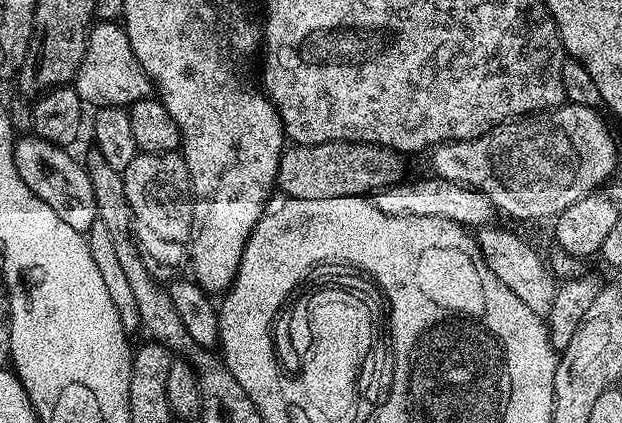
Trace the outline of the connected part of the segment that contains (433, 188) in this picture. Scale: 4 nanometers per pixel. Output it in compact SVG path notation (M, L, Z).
M427 176L395 182L377 191L372 198L373 204L384 216L440 216L444 220L459 222L467 228L481 228L491 225L495 220L494 205L478 190L461 186L459 182Z

